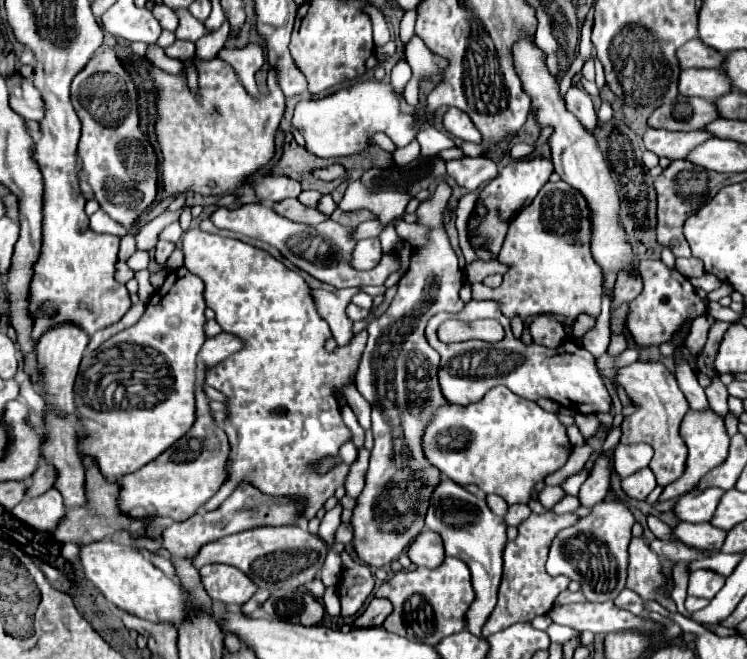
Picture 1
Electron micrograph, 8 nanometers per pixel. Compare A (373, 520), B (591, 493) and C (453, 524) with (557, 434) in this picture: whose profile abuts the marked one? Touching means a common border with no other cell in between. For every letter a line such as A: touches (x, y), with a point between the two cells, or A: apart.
A: touches (422, 442)
B: apart
C: touches (454, 481)

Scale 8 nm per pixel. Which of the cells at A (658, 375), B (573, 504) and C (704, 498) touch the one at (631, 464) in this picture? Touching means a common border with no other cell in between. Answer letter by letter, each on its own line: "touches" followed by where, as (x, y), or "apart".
A: touches (643, 443)
B: apart
C: apart

